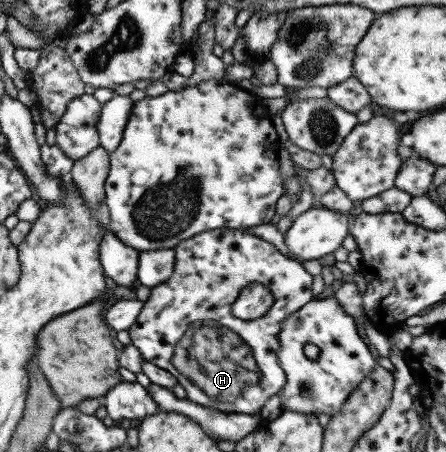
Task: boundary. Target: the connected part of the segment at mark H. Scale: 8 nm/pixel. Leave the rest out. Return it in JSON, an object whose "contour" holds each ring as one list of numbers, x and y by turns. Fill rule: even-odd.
{"contour":[[224,227,197,234,177,244,173,248,176,258,173,275,165,283,151,289,136,323,127,331,131,345,139,349,144,360,170,372,186,390,186,398,191,402,222,413,254,415,286,383,286,374,278,359,278,337,286,318,314,297,311,291,313,277,302,264,248,231],[251,283,264,284,271,290,273,306,261,318,243,320,233,316,232,306,241,291]]}

